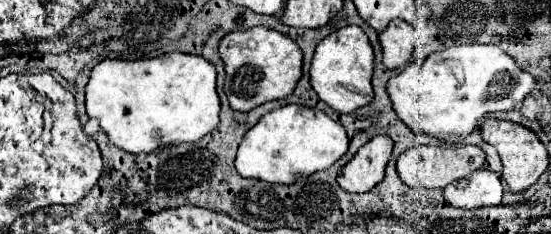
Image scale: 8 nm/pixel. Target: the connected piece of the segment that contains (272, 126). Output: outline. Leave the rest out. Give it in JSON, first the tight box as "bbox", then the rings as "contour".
{"bbox":[235,104,349,184],"contour":[[[287,104],[267,112],[241,140],[235,168],[243,178],[259,178],[271,184],[293,184],[313,172],[325,170],[347,152],[349,140],[345,128],[325,112]]]}

